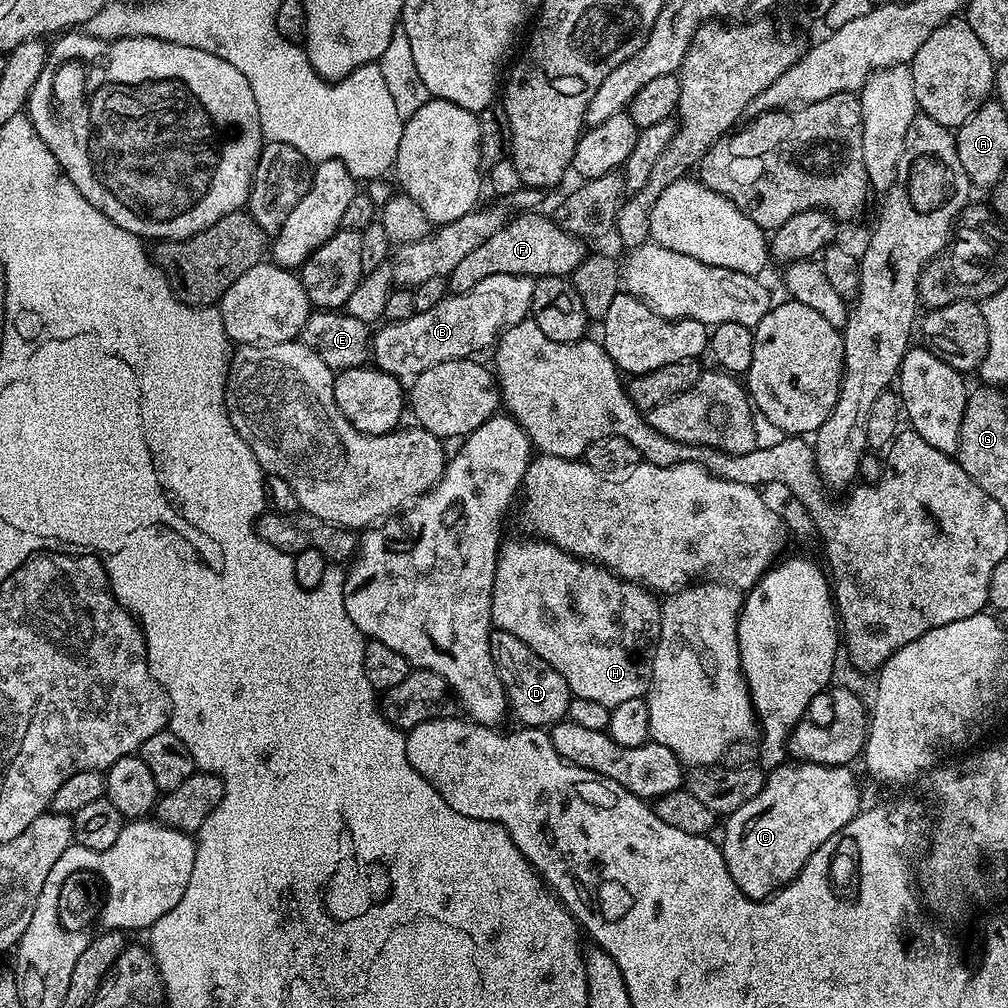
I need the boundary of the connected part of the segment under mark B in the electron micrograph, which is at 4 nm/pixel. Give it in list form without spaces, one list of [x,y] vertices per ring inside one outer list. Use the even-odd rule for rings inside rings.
[[[492,274],[482,278],[482,281],[469,291],[445,295],[437,306],[416,312],[404,322],[383,323],[383,327],[377,333],[375,331],[370,340],[373,365],[401,380],[413,380],[422,370],[428,370],[439,362],[473,357],[478,354],[476,352],[486,347],[489,349],[505,328],[517,325],[531,315],[535,285],[536,280],[530,276]]]

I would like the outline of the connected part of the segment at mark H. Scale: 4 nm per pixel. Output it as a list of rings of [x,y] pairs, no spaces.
[[[527,538],[528,540],[505,539],[500,546],[500,556],[496,560],[496,573],[494,574],[494,590],[492,591],[492,623],[496,628],[506,630],[506,634],[514,634],[514,638],[522,638],[534,654],[546,658],[562,678],[566,678],[566,686],[570,686],[575,698],[590,698],[590,702],[602,702],[602,706],[614,709],[622,702],[630,702],[630,698],[641,698],[650,687],[652,674],[652,654],[656,651],[656,640],[660,637],[660,618],[662,604],[659,599],[648,589],[629,580],[623,580],[621,576],[615,576],[607,568],[592,563],[591,560],[581,560],[568,552],[563,552],[558,546],[549,544],[548,541],[539,538]]]

